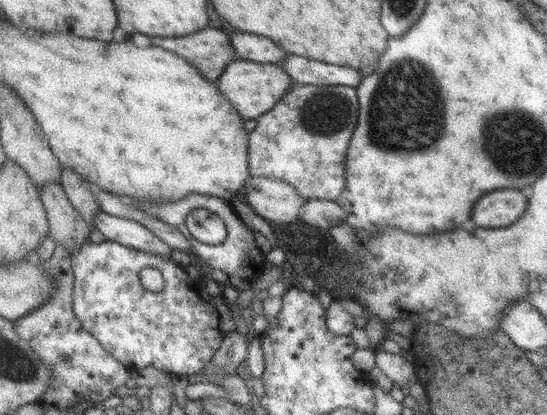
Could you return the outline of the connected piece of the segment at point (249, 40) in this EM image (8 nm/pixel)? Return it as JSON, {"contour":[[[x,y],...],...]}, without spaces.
{"contour":[[[237,31],[237,33],[233,32],[229,35],[229,40],[241,60],[279,64],[287,55],[277,44],[273,44],[271,39],[265,39],[259,35]]]}

